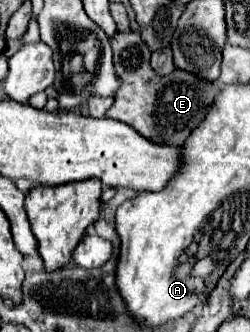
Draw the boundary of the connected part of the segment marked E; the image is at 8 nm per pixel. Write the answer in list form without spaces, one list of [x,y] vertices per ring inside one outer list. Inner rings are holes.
[[[136,30],[116,32],[110,38],[110,44],[114,52],[114,70],[122,84],[114,94],[114,104],[106,116],[132,126],[150,142],[180,146],[186,136],[190,136],[194,126],[206,116],[208,106],[218,94],[218,86],[202,82],[182,70],[174,70],[170,76],[158,76],[150,68],[150,50],[142,46],[142,38]]]

